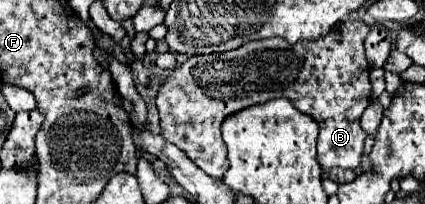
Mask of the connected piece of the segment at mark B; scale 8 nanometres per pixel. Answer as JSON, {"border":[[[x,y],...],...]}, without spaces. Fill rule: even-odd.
{"border":[[[353,21],[353,23],[335,25],[327,37],[315,41],[297,41],[295,45],[291,45],[285,39],[271,37],[271,39],[249,41],[233,51],[195,55],[193,57],[195,61],[191,61],[191,65],[189,61],[179,65],[173,71],[173,75],[161,83],[161,89],[157,93],[157,109],[163,129],[161,135],[169,143],[175,143],[179,149],[183,149],[207,175],[221,179],[227,171],[227,147],[219,135],[223,119],[243,107],[265,103],[275,97],[287,97],[301,113],[311,115],[319,123],[317,151],[323,171],[329,171],[331,167],[357,169],[361,163],[363,141],[367,137],[367,133],[359,125],[359,117],[367,107],[361,101],[367,101],[371,95],[371,83],[369,83],[371,65],[365,59],[365,49],[363,49],[363,39],[367,37],[367,33],[369,27],[363,21]]]}

